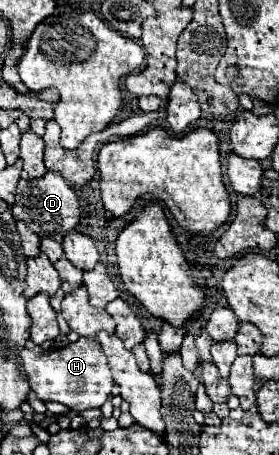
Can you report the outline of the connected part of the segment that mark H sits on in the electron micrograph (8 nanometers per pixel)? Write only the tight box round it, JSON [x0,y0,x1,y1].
[21,336,113,412]

